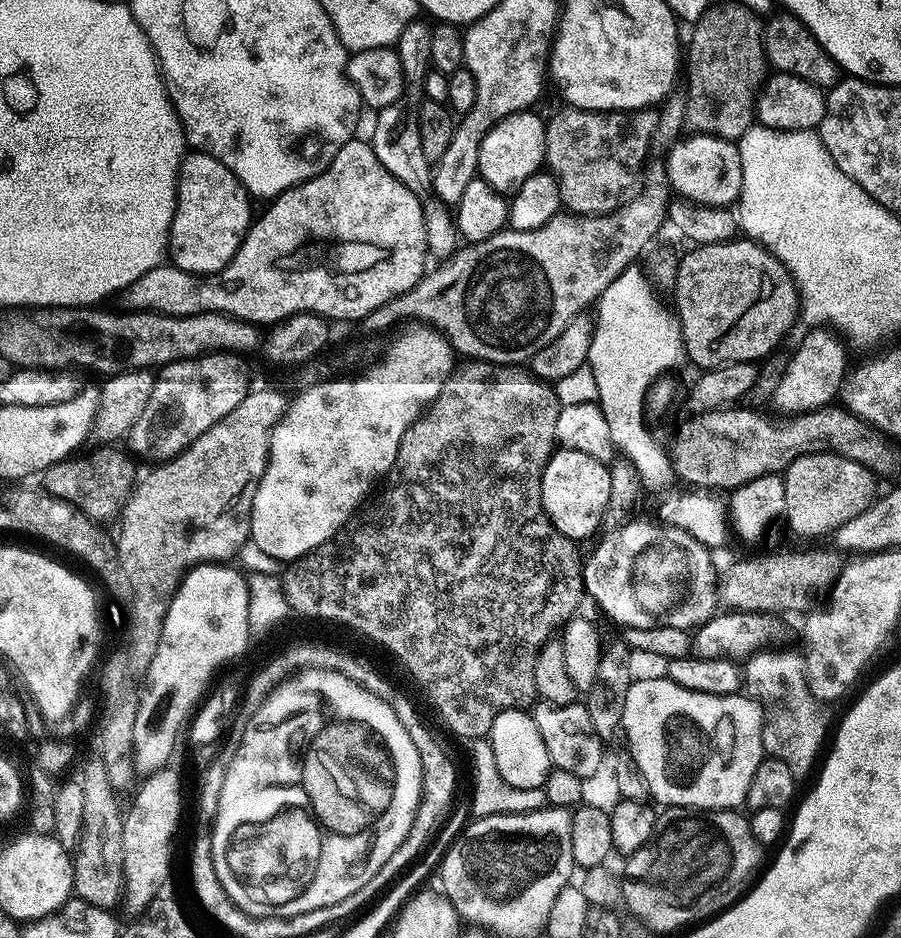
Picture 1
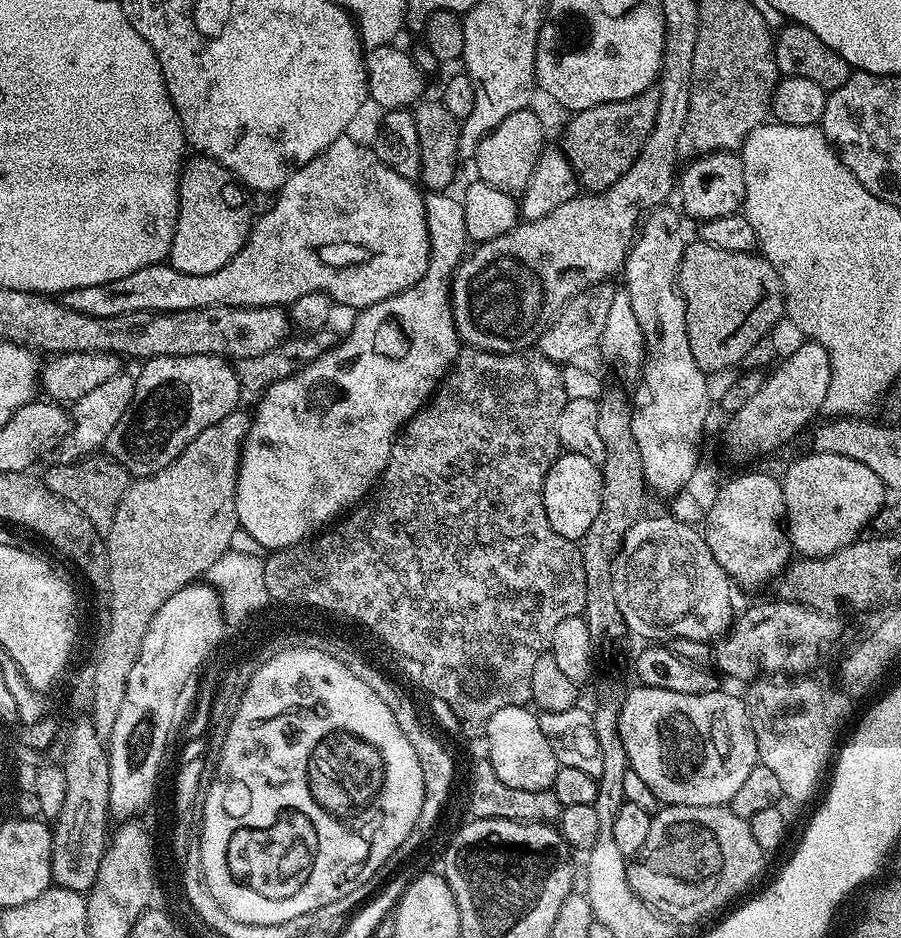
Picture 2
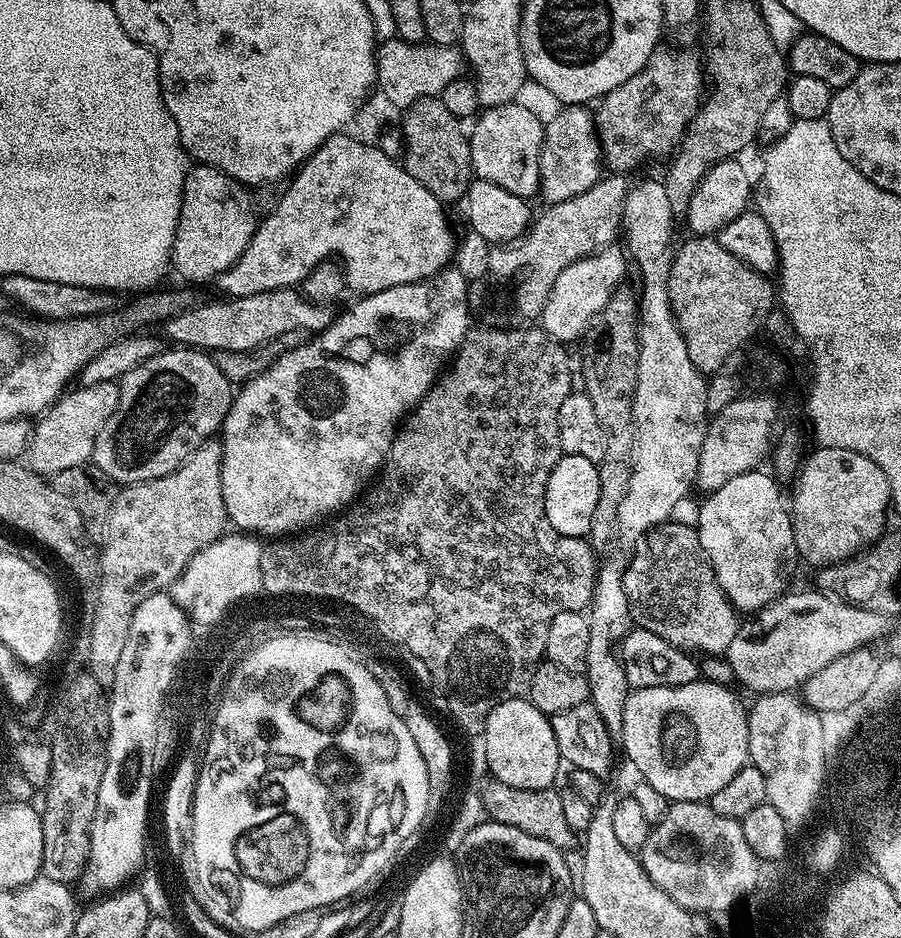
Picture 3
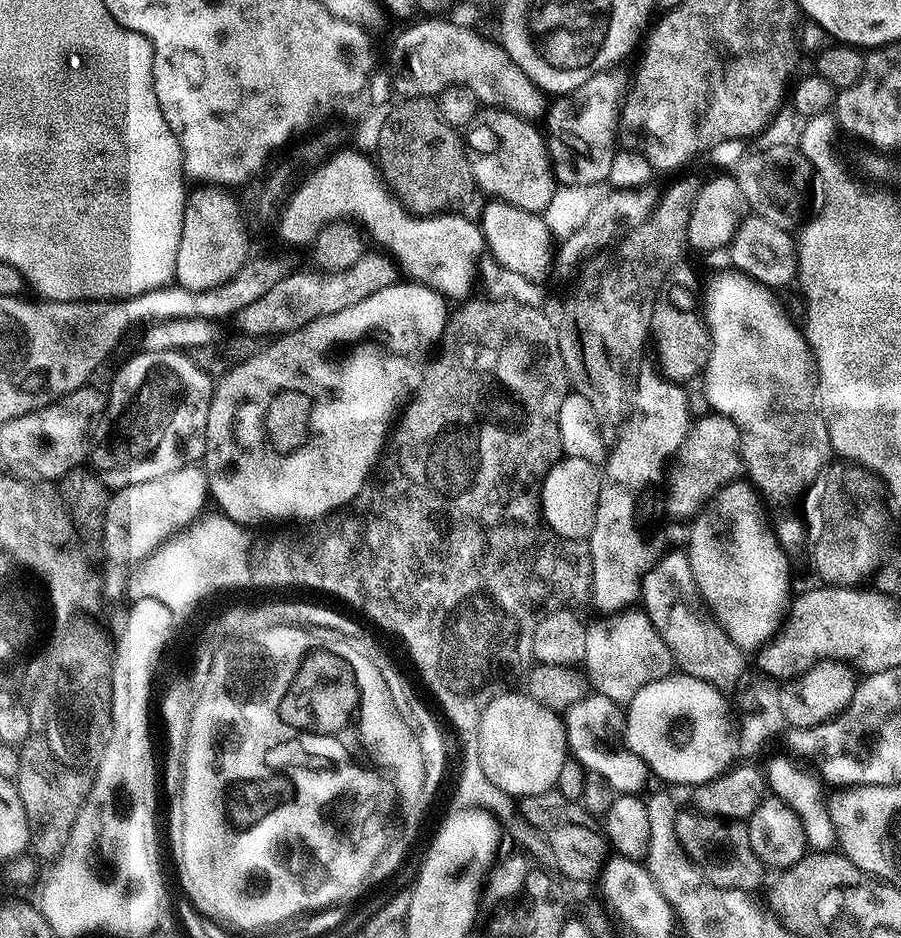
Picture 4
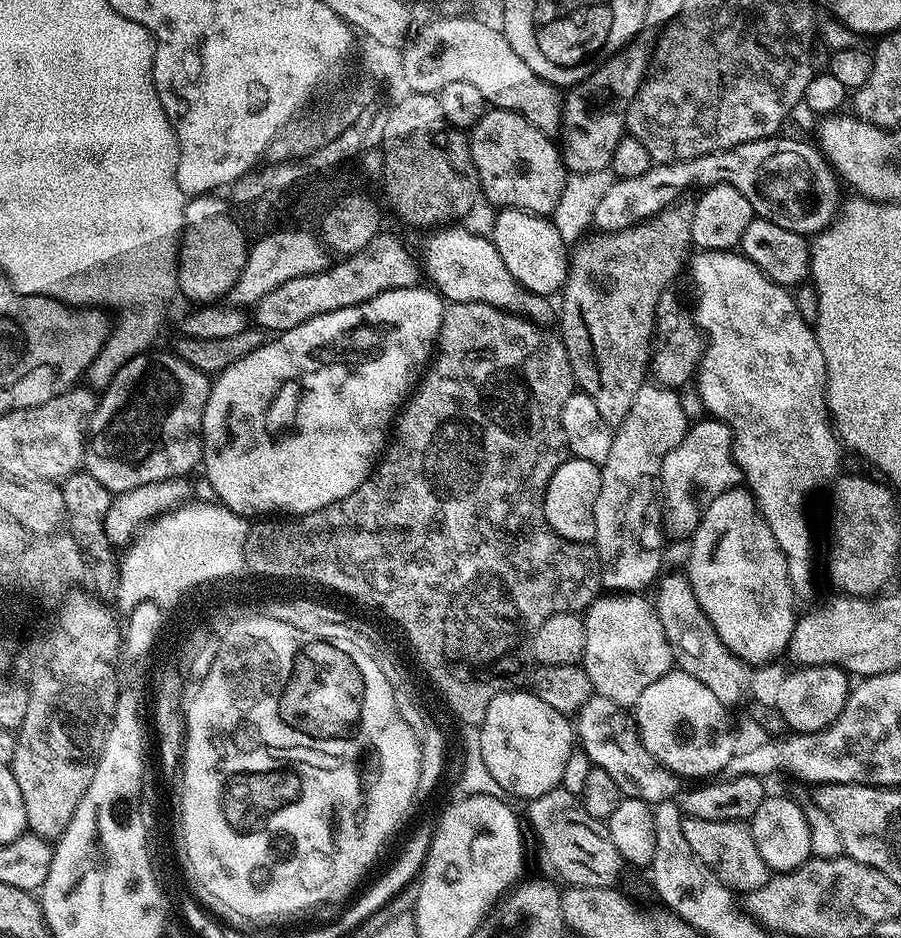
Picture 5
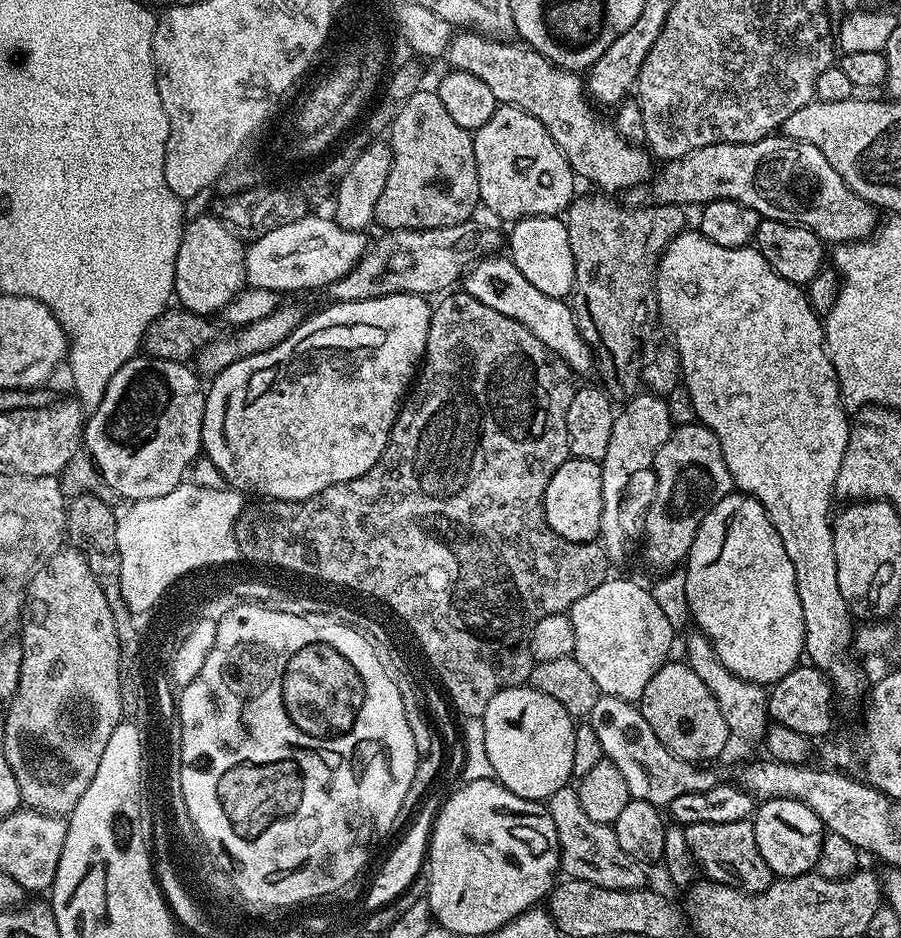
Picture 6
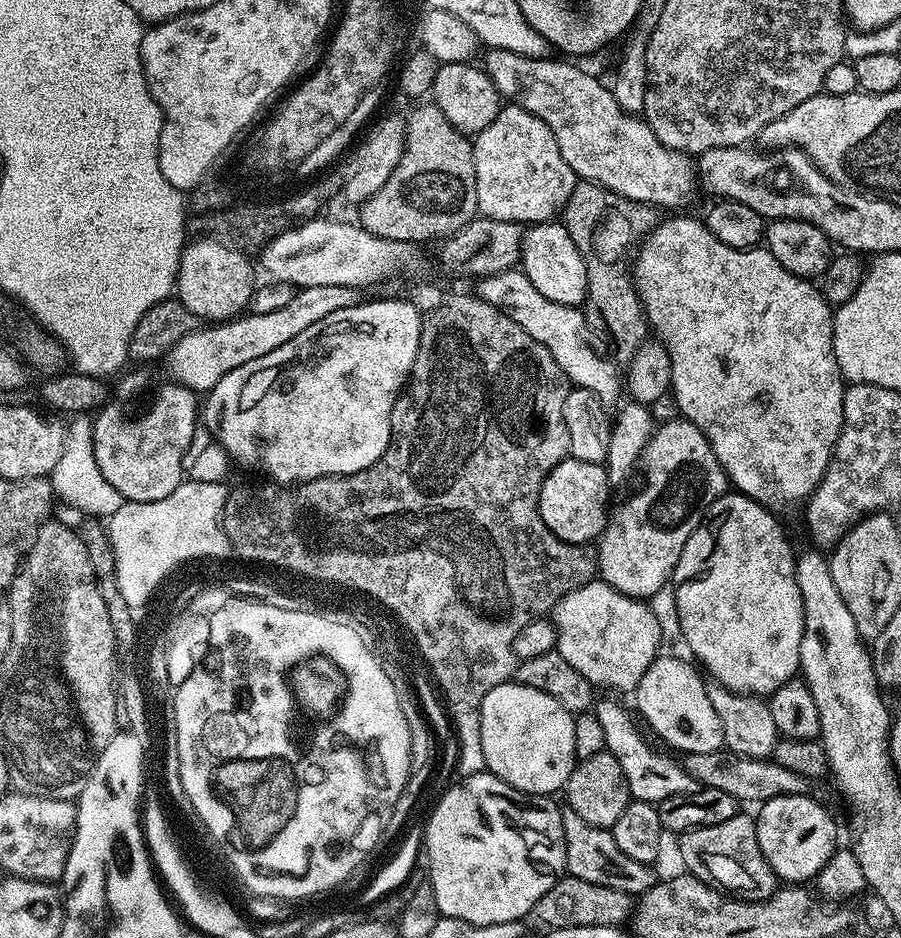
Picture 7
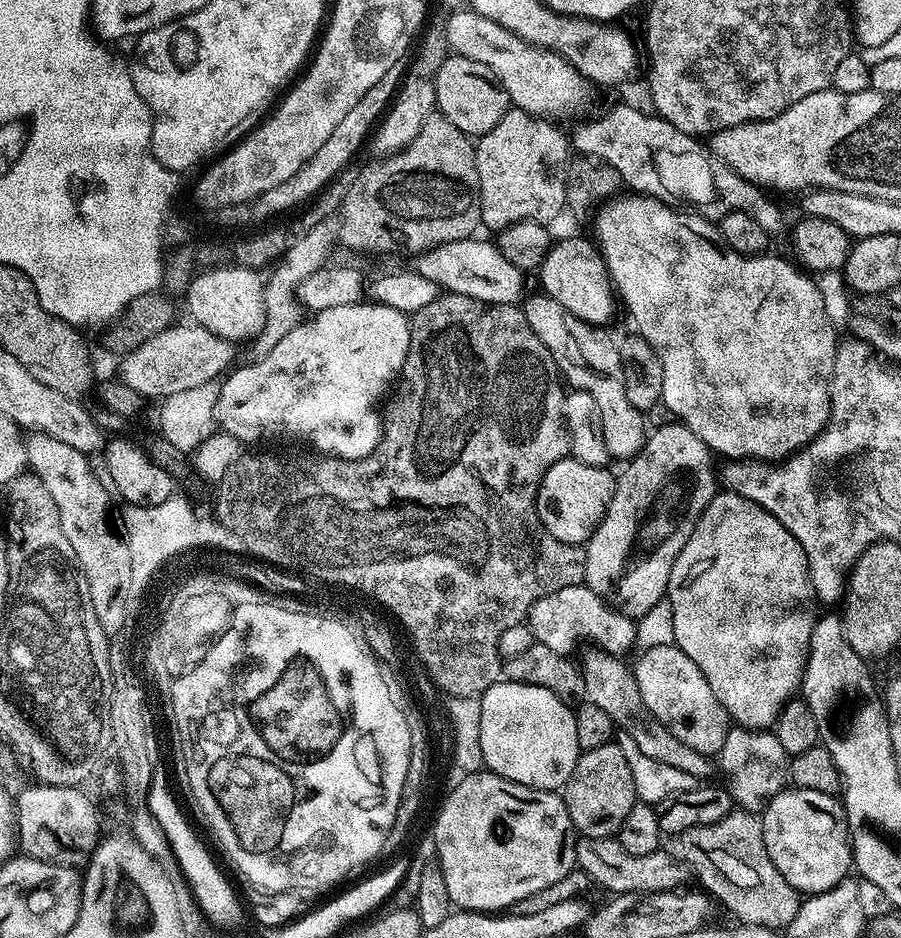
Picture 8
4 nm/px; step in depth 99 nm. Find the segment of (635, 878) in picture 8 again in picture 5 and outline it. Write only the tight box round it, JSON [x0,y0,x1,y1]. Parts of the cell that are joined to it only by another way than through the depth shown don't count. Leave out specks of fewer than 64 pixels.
[526,786,626,888]

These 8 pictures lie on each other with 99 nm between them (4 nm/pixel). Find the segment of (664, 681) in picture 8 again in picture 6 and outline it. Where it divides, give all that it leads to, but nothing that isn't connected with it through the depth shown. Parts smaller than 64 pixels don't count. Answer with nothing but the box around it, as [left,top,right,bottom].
[638,662,730,762]

